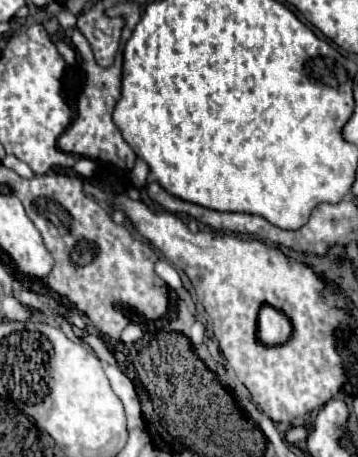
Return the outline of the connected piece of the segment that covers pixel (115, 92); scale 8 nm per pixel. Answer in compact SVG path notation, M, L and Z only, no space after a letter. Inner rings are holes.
M75 27L73 35L71 35L71 43L73 47L79 51L81 61L83 61L83 71L85 71L85 89L79 97L79 105L77 105L77 119L71 123L71 127L59 137L59 147L67 153L79 155L79 157L91 157L91 159L101 159L101 161L109 161L115 163L117 167L123 169L131 169L131 147L127 145L127 141L123 139L121 131L115 127L111 113L113 107L121 95L121 63L123 63L123 54L121 51L115 57L115 63L111 67L99 67L91 45L87 43L87 39L83 37L83 33Z

